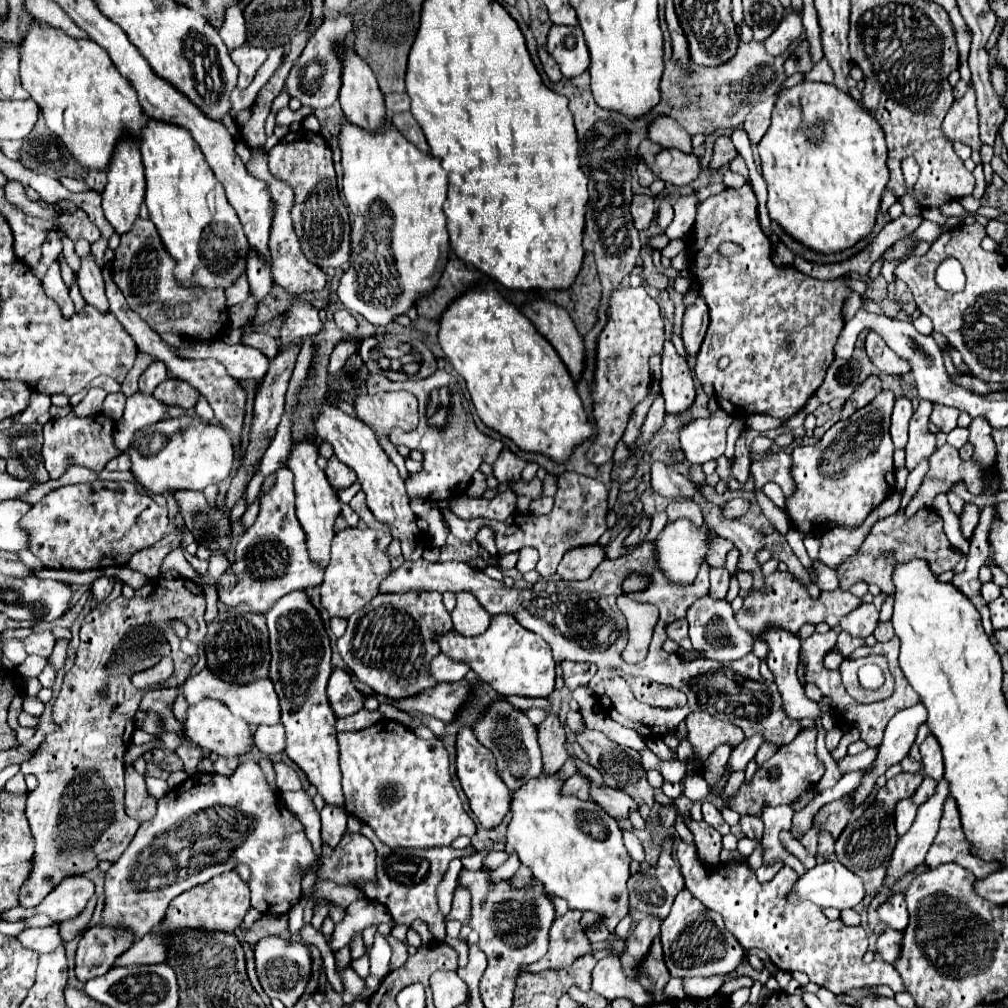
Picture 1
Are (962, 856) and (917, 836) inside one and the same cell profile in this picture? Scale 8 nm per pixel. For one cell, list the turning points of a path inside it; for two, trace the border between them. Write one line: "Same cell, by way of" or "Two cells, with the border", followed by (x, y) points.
Two cells, with the border (925, 863), (927, 852), (930, 850), (939, 829), (945, 800), (949, 796)

